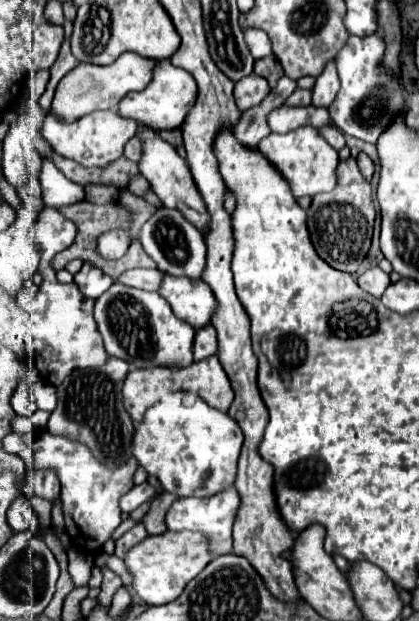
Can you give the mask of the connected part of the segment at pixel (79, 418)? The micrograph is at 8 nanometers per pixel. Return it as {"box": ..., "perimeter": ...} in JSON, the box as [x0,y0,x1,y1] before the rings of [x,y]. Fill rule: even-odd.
{"box":[46,358,134,466],"perimeter":[[[108,358],[100,368],[74,370],[58,386],[58,406],[50,414],[46,430],[50,434],[66,434],[76,442],[86,442],[90,452],[100,462],[106,462],[106,466],[122,466],[122,462],[128,462],[132,458],[130,446],[134,436],[134,422],[122,406],[122,384],[128,370],[128,362],[120,358]]]}

